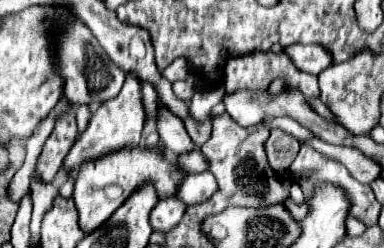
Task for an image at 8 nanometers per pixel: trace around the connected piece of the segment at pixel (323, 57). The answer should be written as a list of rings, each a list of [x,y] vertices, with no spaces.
[[[290,45],[284,49],[296,67],[306,73],[320,75],[332,65],[332,55],[322,45]]]

